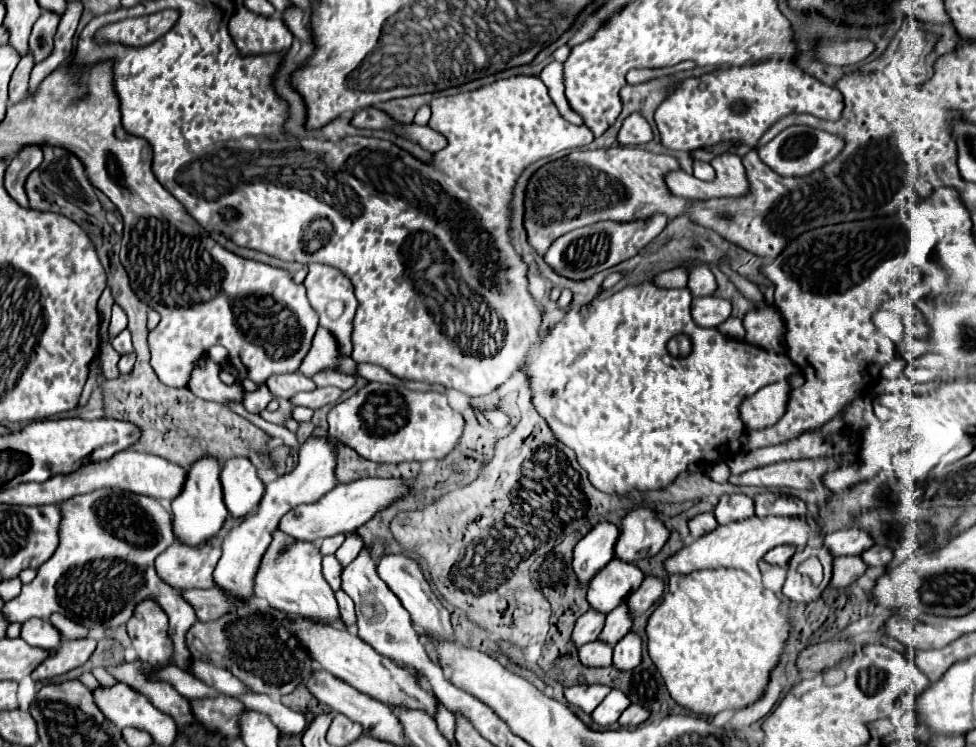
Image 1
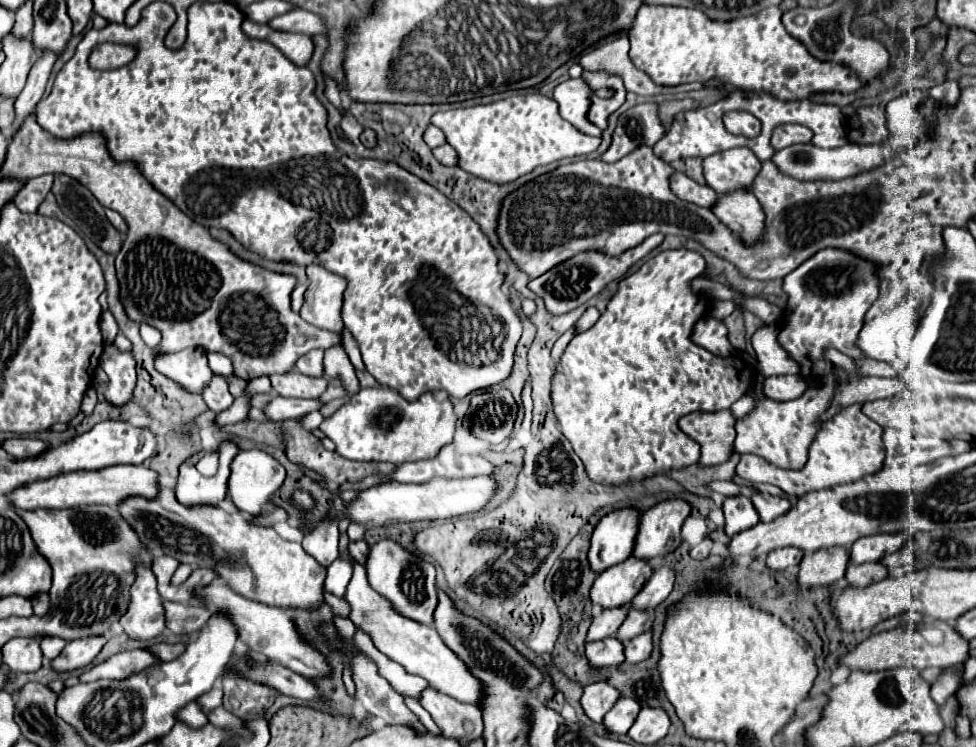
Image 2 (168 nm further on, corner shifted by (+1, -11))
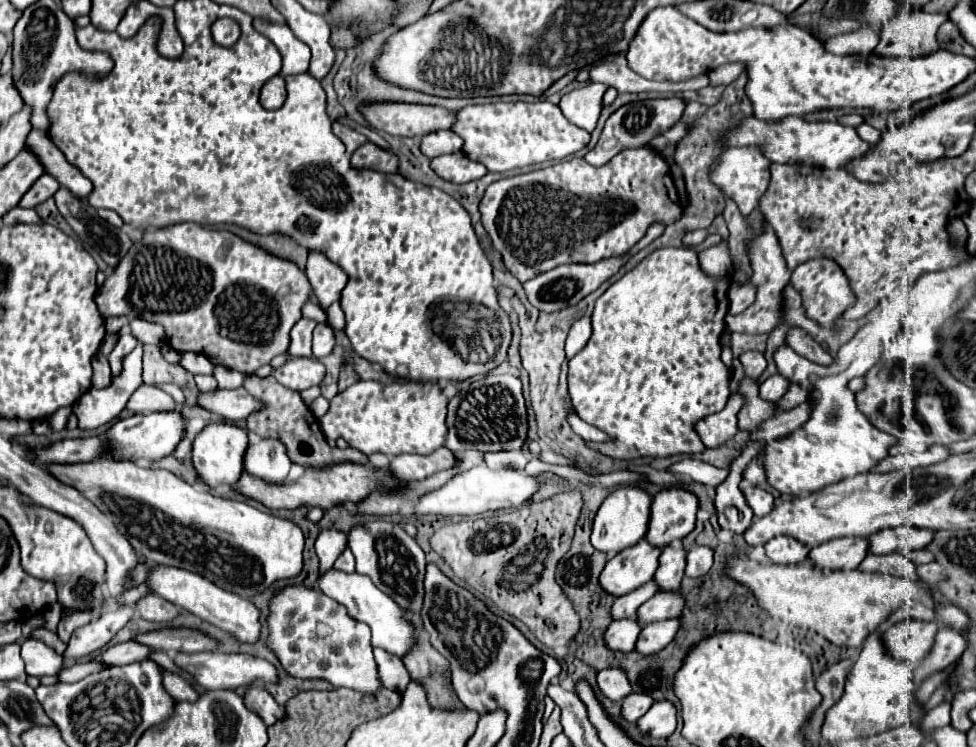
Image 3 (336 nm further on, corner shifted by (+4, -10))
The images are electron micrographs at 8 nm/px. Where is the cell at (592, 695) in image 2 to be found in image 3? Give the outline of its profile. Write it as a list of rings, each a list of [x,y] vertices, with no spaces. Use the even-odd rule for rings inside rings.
[[[606,668],[598,672],[598,684],[602,688],[602,692],[610,698],[610,700],[624,700],[630,692],[630,680],[626,678],[626,672],[622,668]]]

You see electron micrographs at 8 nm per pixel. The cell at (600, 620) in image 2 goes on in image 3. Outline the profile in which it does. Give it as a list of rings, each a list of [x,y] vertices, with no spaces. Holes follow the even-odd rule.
[[[650,580],[650,582],[646,582],[644,586],[628,592],[628,594],[624,594],[624,596],[618,596],[618,598],[614,600],[614,604],[612,604],[612,618],[634,618],[634,616],[636,616],[636,610],[638,610],[648,598],[652,598],[658,590],[660,590],[660,586],[658,586],[654,580]]]

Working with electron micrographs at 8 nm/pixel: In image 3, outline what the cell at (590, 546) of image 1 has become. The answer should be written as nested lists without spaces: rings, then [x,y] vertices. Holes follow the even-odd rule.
[[[622,486],[616,488],[606,502],[596,512],[594,526],[592,526],[592,546],[600,552],[606,552],[610,556],[622,552],[628,546],[634,546],[638,540],[644,538],[648,530],[648,516],[650,516],[650,494],[644,492],[638,486]]]

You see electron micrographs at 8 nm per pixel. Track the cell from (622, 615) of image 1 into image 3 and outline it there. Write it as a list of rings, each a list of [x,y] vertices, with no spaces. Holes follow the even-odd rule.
[[[658,592],[642,608],[638,608],[638,622],[642,626],[658,620],[680,618],[684,608],[684,598],[678,592]]]

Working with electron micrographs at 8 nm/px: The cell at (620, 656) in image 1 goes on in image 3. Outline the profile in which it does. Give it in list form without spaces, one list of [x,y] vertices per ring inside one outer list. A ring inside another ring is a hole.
[[[680,620],[652,622],[652,624],[642,628],[636,650],[642,652],[642,654],[656,654],[658,650],[666,648],[674,640],[678,630],[680,630]]]

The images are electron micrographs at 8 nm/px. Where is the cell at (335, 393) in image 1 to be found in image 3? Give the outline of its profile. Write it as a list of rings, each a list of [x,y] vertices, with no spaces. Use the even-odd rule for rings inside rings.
[[[244,386],[226,390],[226,388],[216,388],[210,392],[198,392],[196,404],[202,406],[204,410],[218,414],[226,420],[244,420],[248,418],[250,412],[262,408],[262,404],[248,394]]]

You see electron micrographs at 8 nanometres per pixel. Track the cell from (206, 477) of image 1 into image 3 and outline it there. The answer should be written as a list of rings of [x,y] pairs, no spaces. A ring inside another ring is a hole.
[[[220,422],[220,424],[208,424],[200,434],[196,434],[192,444],[192,464],[196,472],[208,482],[208,486],[216,484],[236,484],[238,476],[242,474],[242,458],[248,448],[248,432],[236,424]]]

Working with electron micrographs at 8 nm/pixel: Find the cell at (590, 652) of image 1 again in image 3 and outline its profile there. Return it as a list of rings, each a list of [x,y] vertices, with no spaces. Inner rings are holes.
[[[622,618],[612,620],[612,624],[606,630],[606,644],[612,650],[618,652],[632,652],[636,648],[638,634],[642,632],[642,626],[636,618]]]

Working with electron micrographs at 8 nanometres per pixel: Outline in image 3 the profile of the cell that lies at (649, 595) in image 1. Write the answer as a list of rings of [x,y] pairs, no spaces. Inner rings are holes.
[[[666,546],[660,556],[660,566],[654,574],[654,580],[662,590],[678,590],[684,578],[686,568],[686,550]]]

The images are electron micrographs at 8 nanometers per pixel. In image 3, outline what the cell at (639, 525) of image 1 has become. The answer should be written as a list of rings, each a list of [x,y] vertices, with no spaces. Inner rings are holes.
[[[684,488],[660,490],[652,502],[646,540],[652,546],[664,548],[672,540],[682,540],[696,526],[698,498]]]

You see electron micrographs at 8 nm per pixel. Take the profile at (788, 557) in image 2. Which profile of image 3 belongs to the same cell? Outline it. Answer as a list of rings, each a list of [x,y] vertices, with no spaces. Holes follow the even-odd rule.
[[[776,536],[764,544],[766,556],[774,564],[798,564],[808,558],[810,548],[792,536]]]

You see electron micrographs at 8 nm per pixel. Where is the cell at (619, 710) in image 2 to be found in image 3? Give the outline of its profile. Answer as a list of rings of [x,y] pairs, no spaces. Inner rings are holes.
[[[632,692],[622,702],[622,716],[630,722],[636,722],[638,718],[642,718],[650,710],[652,704],[654,704],[654,700],[648,694],[634,694]]]

